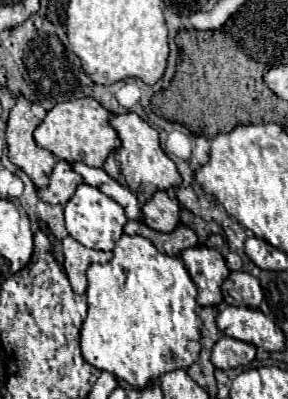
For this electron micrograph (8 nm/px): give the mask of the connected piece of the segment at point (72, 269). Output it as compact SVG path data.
M66 237L62 241L62 249L64 249L64 269L66 269L66 275L70 279L72 291L76 295L84 295L86 293L86 269L92 265L94 259L106 261L110 257L110 253L100 251L96 257L96 251L80 245L72 237Z

